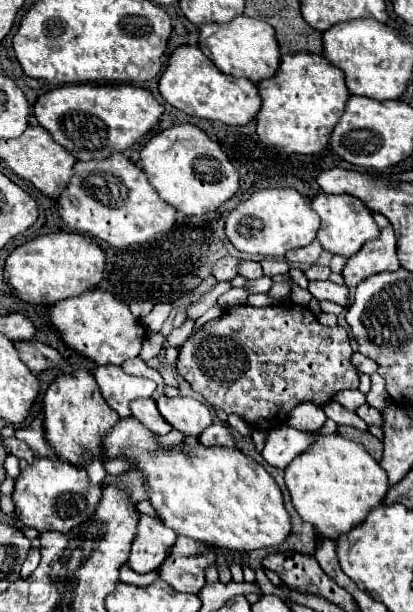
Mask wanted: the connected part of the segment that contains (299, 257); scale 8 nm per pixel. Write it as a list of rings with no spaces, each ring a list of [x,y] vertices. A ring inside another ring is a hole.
[[[318,241],[306,245],[306,247],[300,247],[300,249],[294,249],[294,251],[288,251],[284,257],[286,261],[290,263],[302,263],[302,265],[314,265],[318,255],[322,253],[322,247]]]

